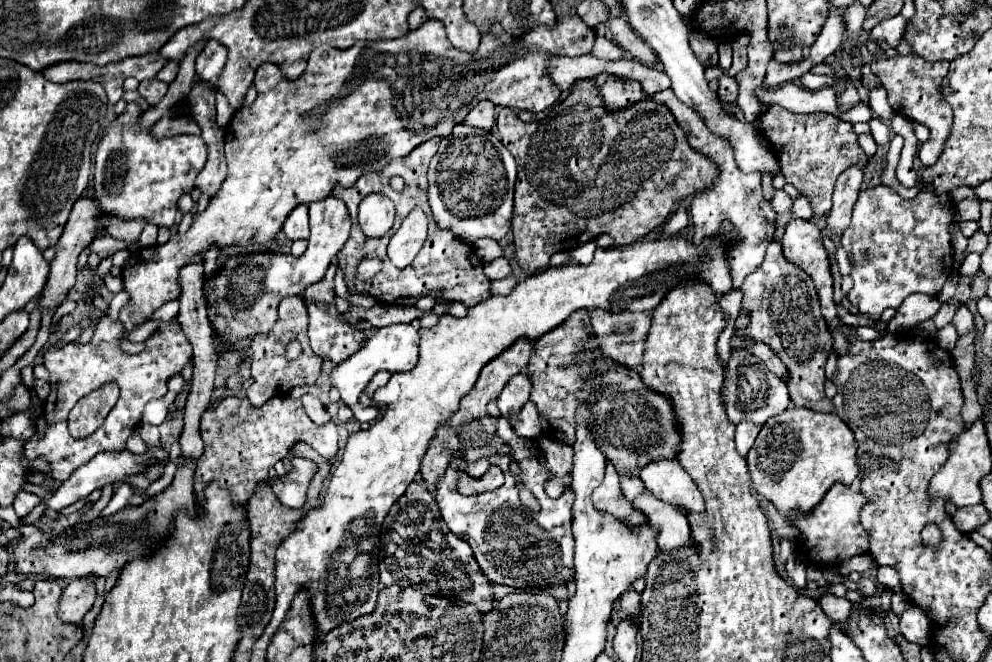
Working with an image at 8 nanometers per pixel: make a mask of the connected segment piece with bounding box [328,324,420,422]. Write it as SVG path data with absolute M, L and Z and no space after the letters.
M394 324L394 326L386 326L376 330L368 342L360 348L360 352L352 354L350 358L342 360L332 372L330 372L330 384L334 388L338 388L342 400L352 408L354 416L360 422L372 422L378 416L378 408L370 406L364 408L358 404L358 396L360 392L366 388L366 384L370 382L370 378L380 372L380 370L388 370L388 372L402 372L402 370L410 370L416 364L416 356L418 356L418 330L414 330L410 324Z

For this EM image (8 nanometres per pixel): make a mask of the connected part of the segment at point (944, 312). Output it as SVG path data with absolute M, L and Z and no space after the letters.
M956 302L942 304L940 312L938 312L938 314L932 318L938 330L944 328L946 324L950 324L950 320L952 320L952 314L954 314L954 308L958 308L958 304L956 304Z

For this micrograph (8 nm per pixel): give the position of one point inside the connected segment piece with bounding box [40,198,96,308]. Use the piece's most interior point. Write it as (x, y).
(77, 234)

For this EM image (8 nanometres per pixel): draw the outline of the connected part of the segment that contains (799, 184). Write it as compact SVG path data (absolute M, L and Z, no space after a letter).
M778 104L770 105L760 122L760 132L772 146L774 156L780 162L786 182L794 184L802 196L810 200L814 218L822 218L832 208L832 190L836 178L852 164L860 168L866 166L868 156L858 146L858 136L852 130L850 122L840 120L838 116L826 112L814 114L794 114L784 110Z

